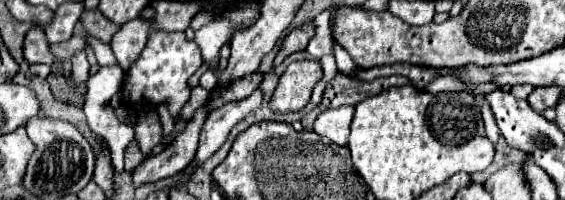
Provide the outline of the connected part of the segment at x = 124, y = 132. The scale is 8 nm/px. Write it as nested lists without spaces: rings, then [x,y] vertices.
[[[118,64],[114,66],[102,66],[98,70],[98,74],[94,74],[90,80],[88,80],[88,94],[86,94],[86,104],[84,104],[84,114],[88,118],[88,124],[90,124],[90,130],[100,134],[102,138],[106,138],[106,144],[110,146],[112,150],[112,162],[116,166],[116,172],[122,174],[124,172],[124,148],[134,140],[134,128],[132,124],[126,124],[126,122],[120,122],[116,116],[114,116],[114,110],[106,104],[114,94],[120,92],[120,86],[124,82],[124,72]]]

